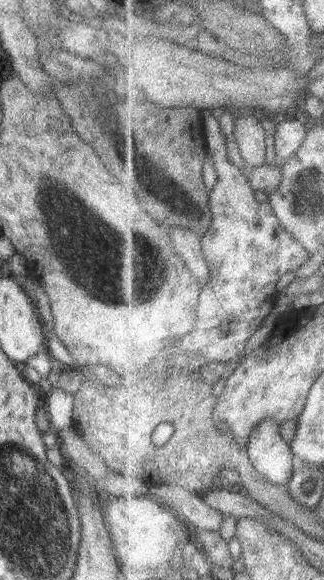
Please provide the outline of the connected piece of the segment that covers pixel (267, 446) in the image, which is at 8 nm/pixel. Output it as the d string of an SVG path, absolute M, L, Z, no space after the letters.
M269 418L252 432L250 458L272 483L289 485L296 473L296 454L285 440L281 423Z

